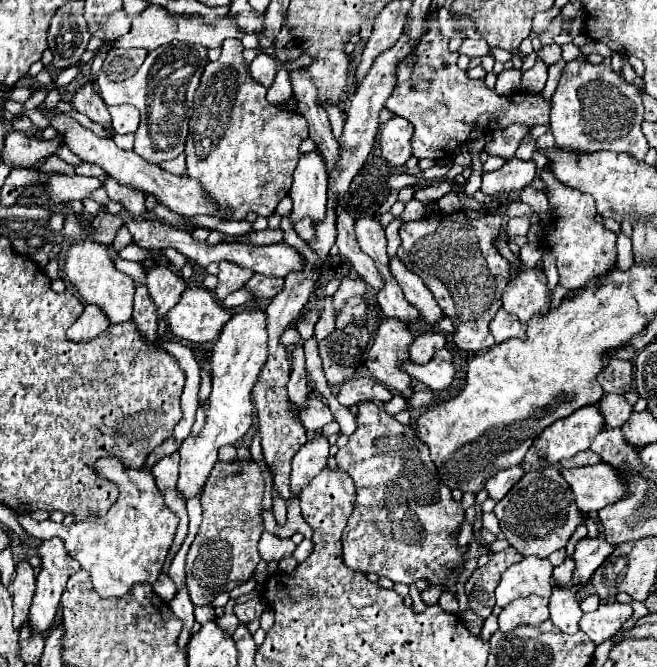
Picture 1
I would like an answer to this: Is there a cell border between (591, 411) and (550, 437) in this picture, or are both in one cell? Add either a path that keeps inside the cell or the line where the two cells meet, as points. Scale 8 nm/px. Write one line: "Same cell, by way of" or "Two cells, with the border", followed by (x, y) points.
Same cell, by way of (568, 425), (552, 437)

